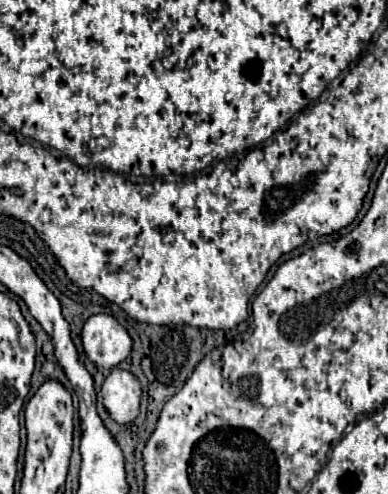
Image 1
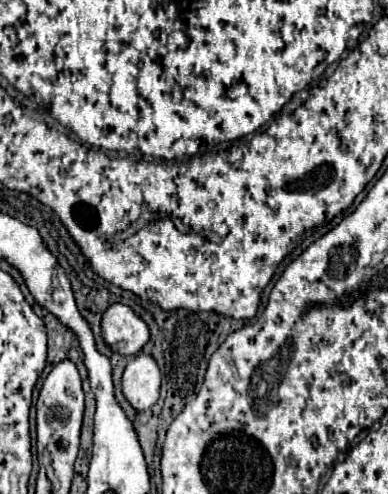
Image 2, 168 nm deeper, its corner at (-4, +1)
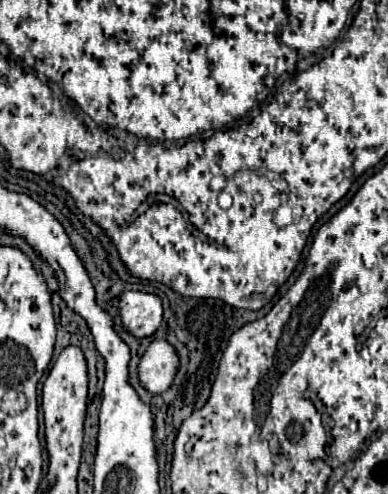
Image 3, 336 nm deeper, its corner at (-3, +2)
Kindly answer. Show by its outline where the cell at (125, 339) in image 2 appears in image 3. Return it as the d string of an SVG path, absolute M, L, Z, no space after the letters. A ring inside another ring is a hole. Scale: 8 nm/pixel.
M129 290L121 296L119 308L123 324L137 338L151 336L163 322L163 302L157 294Z

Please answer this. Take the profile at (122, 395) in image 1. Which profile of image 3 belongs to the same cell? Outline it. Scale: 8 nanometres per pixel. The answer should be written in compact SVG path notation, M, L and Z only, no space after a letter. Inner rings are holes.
M153 340L139 362L139 380L153 392L163 394L179 370L179 354L167 340Z

